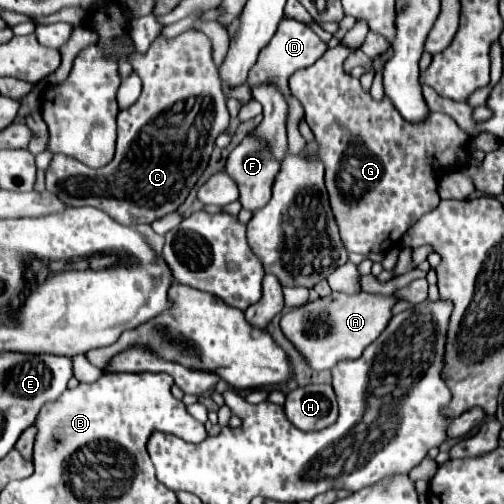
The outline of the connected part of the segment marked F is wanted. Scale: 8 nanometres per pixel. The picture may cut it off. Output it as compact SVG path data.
M247 135L243 139L243 143L239 147L235 147L233 153L229 155L225 171L231 175L231 179L235 179L237 187L239 187L241 207L255 213L261 207L265 207L271 199L271 185L273 185L275 175L279 171L279 161L273 159L269 147L263 141L255 141L255 139L251 139L251 135Z

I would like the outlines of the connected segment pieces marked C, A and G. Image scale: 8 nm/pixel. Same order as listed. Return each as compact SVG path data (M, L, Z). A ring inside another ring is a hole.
M201 31L183 33L171 41L157 37L145 55L135 51L129 55L129 61L143 81L143 93L131 107L117 115L119 137L113 161L99 169L87 169L77 159L55 155L45 171L45 183L47 189L69 207L99 207L117 223L139 225L153 223L155 219L177 211L177 207L187 199L191 187L209 163L215 139L229 127L229 113L221 91L221 79L211 57L211 41Z
M361 291L359 295L343 295L333 293L327 299L311 301L303 307L291 309L281 317L283 335L295 345L295 349L303 355L305 363L313 371L331 369L341 359L359 359L367 345L371 345L381 331L387 327L391 319L391 307L397 303L393 295L369 295ZM323 325L325 333L317 335L317 327Z
M341 45L329 49L315 65L291 75L289 85L291 93L305 107L305 121L319 143L319 157L325 165L325 185L345 249L349 253L369 255L387 251L391 247L391 233L395 245L421 215L439 205L439 179L449 171L464 169L471 161L467 149L469 135L445 113L429 113L425 123L413 125L397 113L387 97L383 97L381 103L373 101L373 97L361 89L359 79L345 75L343 61L348 57L347 49L348 56L354 52Z

